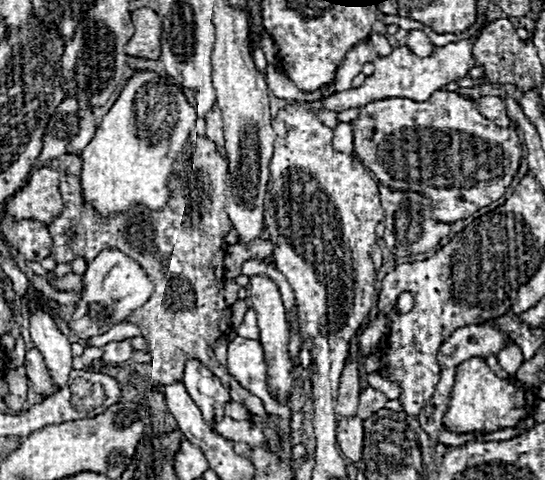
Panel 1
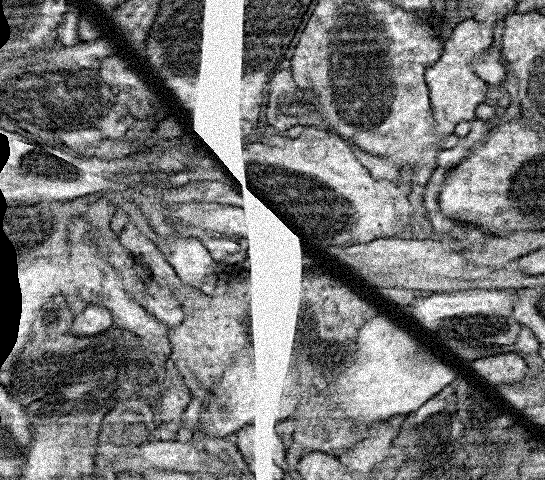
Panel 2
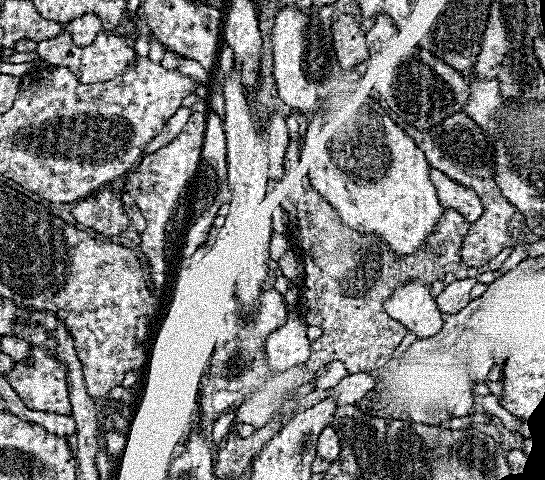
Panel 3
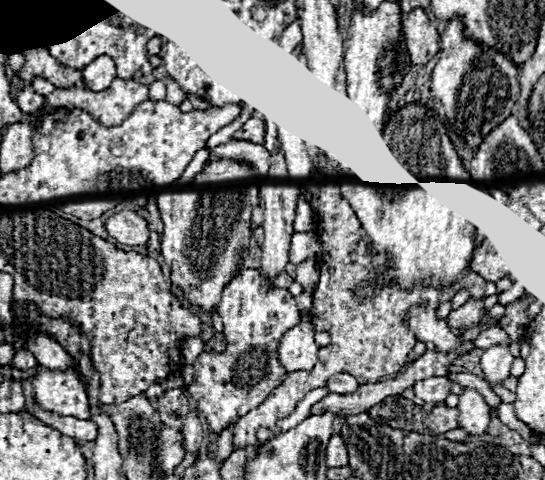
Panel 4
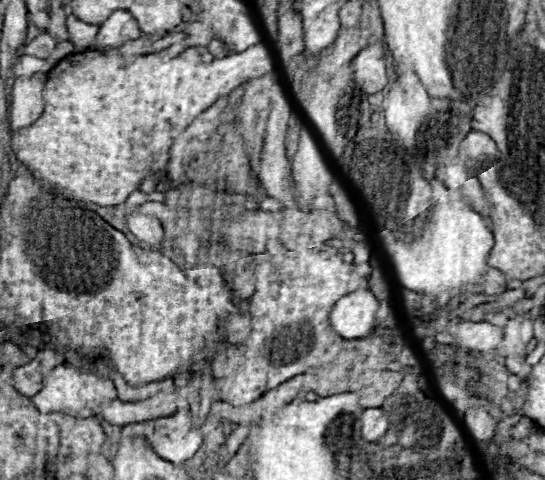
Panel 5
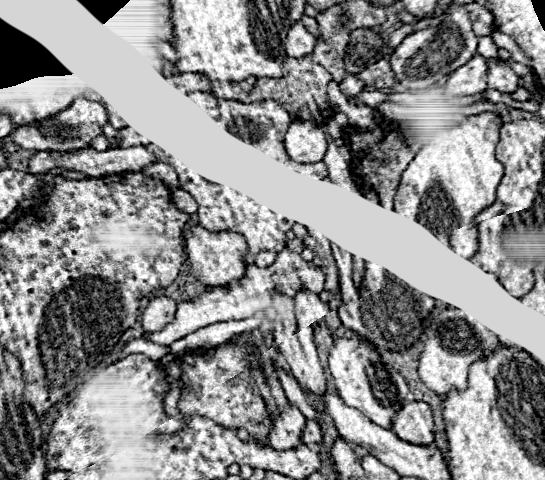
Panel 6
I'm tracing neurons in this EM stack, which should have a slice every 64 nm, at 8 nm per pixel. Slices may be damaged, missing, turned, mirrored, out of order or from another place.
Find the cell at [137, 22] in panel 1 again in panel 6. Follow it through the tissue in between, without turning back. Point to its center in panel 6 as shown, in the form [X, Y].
[414, 422]

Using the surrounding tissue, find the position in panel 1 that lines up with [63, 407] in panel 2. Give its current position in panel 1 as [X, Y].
[112, 448]

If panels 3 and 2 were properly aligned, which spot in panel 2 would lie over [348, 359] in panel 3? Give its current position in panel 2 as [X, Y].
[184, 332]

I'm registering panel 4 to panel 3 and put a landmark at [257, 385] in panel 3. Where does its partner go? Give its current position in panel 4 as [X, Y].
[265, 389]

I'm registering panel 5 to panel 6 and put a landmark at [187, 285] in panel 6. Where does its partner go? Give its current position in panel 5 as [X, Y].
[184, 253]

